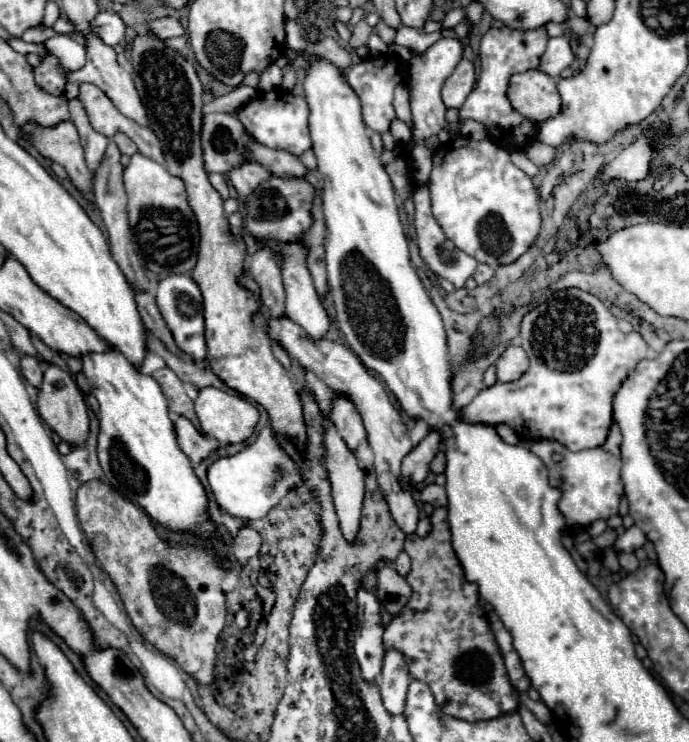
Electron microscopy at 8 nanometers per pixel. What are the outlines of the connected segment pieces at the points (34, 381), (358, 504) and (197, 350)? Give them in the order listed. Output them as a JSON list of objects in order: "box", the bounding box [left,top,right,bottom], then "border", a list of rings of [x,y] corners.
[{"box":[20,355,44,387],"border":[[[24,355],[22,361],[20,361],[20,369],[22,369],[24,379],[26,379],[30,385],[40,387],[40,383],[42,383],[42,373],[44,373],[44,371],[42,371],[42,363],[40,363],[40,359]]]},{"box":[324,419,364,541],"border":[[[330,419],[324,421],[324,429],[326,429],[326,437],[324,437],[326,467],[328,467],[328,475],[332,479],[332,495],[334,495],[334,505],[336,505],[336,513],[340,519],[340,529],[348,541],[354,541],[358,527],[360,527],[360,513],[362,513],[362,499],[364,499],[364,471],[358,467],[352,451],[340,439],[340,435]]]},{"box":[156,275,206,361],"border":[[[168,275],[160,279],[158,289],[156,289],[156,303],[158,309],[172,331],[174,343],[178,349],[192,357],[194,361],[202,361],[206,357],[206,341],[204,341],[204,317],[202,317],[202,295],[198,285],[194,283],[192,277],[188,275]]]}]

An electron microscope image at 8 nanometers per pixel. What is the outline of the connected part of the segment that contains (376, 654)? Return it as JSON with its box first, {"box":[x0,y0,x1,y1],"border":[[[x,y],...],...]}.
{"box":[354,589,386,681],"border":[[[360,589],[358,605],[362,605],[364,627],[356,637],[354,653],[360,663],[362,677],[366,681],[376,681],[382,671],[382,661],[384,661],[384,653],[386,653],[386,649],[382,645],[384,625],[382,625],[382,617],[380,617],[380,603],[366,589]]]}

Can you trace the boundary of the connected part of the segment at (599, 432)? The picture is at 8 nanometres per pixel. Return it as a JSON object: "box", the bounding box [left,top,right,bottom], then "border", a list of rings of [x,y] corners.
{"box":[460,289,648,451],"border":[[[564,289],[552,293],[542,305],[532,309],[522,319],[522,349],[528,351],[530,369],[518,381],[496,383],[482,389],[470,405],[460,411],[460,419],[466,423],[484,425],[508,425],[518,439],[554,439],[570,451],[582,451],[600,447],[606,441],[612,425],[612,397],[618,391],[626,375],[648,355],[648,345],[640,333],[622,333],[616,325],[616,317],[610,309],[592,293],[580,289]]]}

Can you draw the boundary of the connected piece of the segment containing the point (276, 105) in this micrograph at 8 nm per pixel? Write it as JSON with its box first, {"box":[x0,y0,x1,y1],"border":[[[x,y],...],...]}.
{"box":[238,91,312,155],"border":[[[270,91],[256,95],[248,105],[238,111],[238,119],[246,127],[246,131],[262,145],[272,149],[284,149],[292,155],[302,155],[312,147],[308,133],[308,105],[304,97],[290,95],[286,91]]]}

